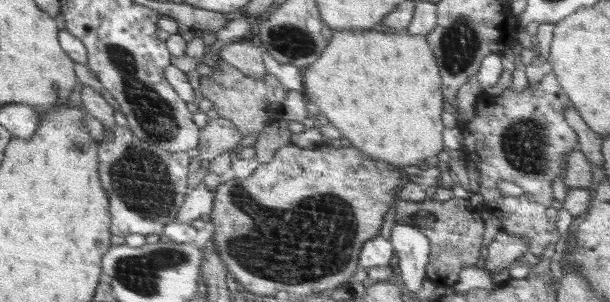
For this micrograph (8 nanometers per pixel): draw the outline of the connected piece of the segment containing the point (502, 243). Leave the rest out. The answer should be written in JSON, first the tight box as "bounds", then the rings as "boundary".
{"bounds":[483,229,529,277],"boundary":[[[501,229],[495,238],[487,246],[489,257],[483,265],[491,277],[502,269],[509,268],[515,260],[524,256],[525,253],[529,253],[529,241],[525,236],[515,236],[515,234],[509,234]]]}

